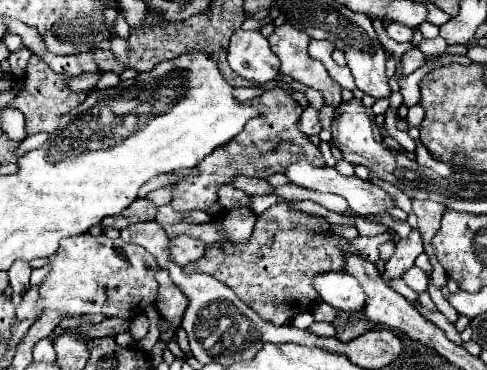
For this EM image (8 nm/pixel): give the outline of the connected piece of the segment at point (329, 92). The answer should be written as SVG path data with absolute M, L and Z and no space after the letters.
M285 23L281 27L277 27L273 31L273 35L269 37L269 45L273 49L273 53L281 59L281 75L289 75L291 79L307 85L307 87L313 87L317 91L321 91L323 99L325 99L325 105L331 105L331 107L339 107L341 103L341 85L337 81L333 81L327 73L327 69L323 67L321 61L315 61L309 57L307 53L307 45L309 45L311 37L305 35L303 31L295 29L291 23Z

